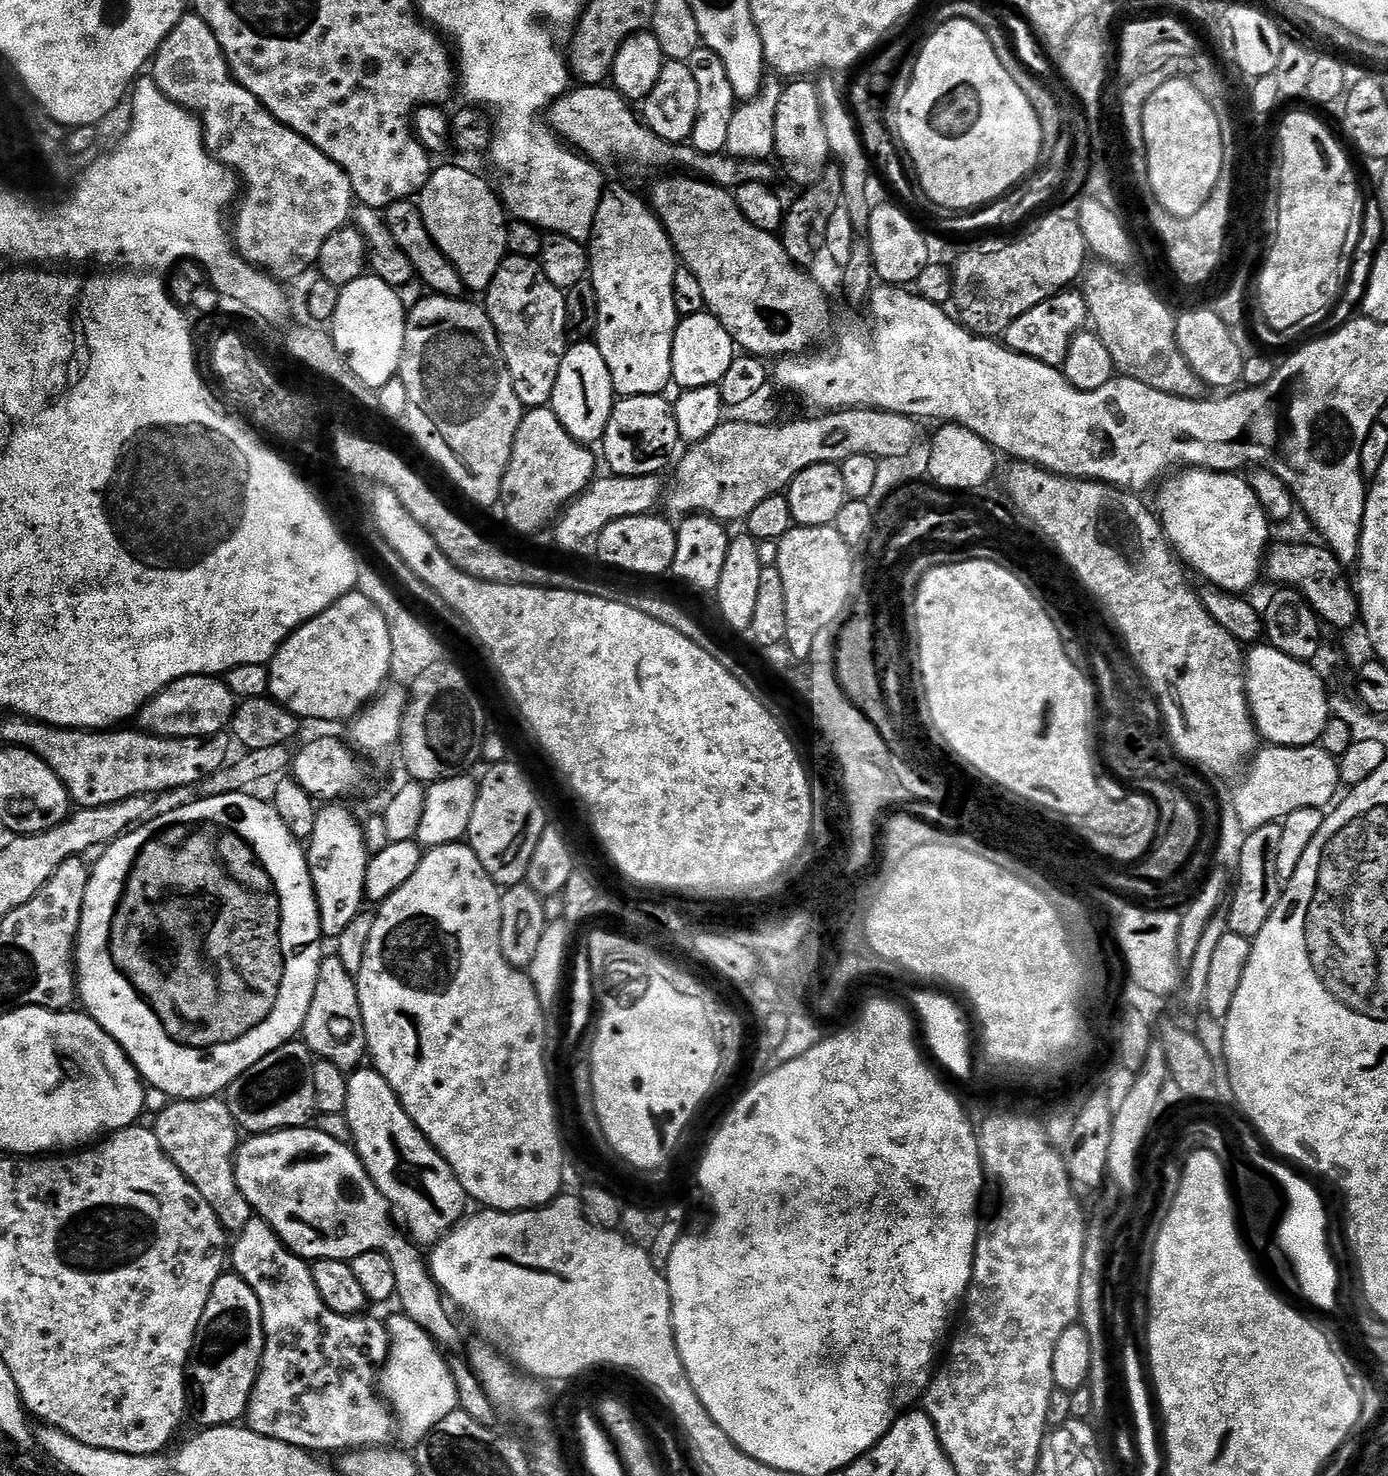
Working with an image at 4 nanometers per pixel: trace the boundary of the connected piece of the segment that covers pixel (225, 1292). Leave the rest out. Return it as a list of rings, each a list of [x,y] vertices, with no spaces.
[[[221,1274],[210,1290],[210,1302],[206,1302],[206,1310],[202,1310],[202,1322],[198,1322],[196,1337],[192,1343],[192,1353],[188,1356],[188,1370],[186,1376],[190,1381],[190,1400],[194,1405],[194,1412],[196,1408],[196,1420],[200,1423],[200,1426],[203,1426],[204,1428],[217,1428],[223,1424],[236,1424],[247,1417],[250,1394],[254,1390],[254,1382],[258,1378],[258,1370],[260,1369],[263,1353],[264,1323],[262,1322],[262,1306],[258,1302],[258,1294],[254,1294],[254,1290],[250,1290],[248,1283],[240,1276],[235,1274]]]

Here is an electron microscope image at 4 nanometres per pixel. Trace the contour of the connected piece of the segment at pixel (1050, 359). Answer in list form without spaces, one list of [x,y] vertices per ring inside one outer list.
[[[1065,290],[1046,298],[1046,302],[1038,302],[1038,306],[1034,306],[1034,310],[1026,310],[1022,318],[1014,318],[1004,331],[1002,340],[1018,354],[1046,362],[1051,368],[1060,368],[1070,350],[1070,342],[1079,332],[1085,331],[1088,323],[1088,306],[1083,291]]]

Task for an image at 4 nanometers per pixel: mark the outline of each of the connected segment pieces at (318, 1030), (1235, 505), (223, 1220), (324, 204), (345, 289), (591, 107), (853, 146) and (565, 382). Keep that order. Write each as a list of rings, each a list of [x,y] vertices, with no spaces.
[[[325,955],[320,962],[318,982],[314,986],[314,998],[310,1002],[310,1010],[306,1014],[306,1022],[302,1029],[303,1043],[307,1044],[313,1057],[334,1062],[334,1066],[345,1070],[361,1067],[368,1051],[368,1039],[362,1022],[362,1010],[358,1002],[356,978],[342,966],[339,956]]]
[[[1190,467],[1177,472],[1180,472],[1177,476],[1169,475],[1159,485],[1161,488],[1158,519],[1164,525],[1164,534],[1168,537],[1169,544],[1172,545],[1177,557],[1193,573],[1196,571],[1211,587],[1222,592],[1247,593],[1247,588],[1254,587],[1256,579],[1262,576],[1266,553],[1270,547],[1270,521],[1262,510],[1262,502],[1254,498],[1254,490],[1250,490],[1243,475]]]
[[[207,1096],[201,1100],[173,1099],[164,1110],[154,1116],[154,1131],[158,1146],[186,1174],[186,1178],[210,1202],[210,1210],[224,1227],[225,1233],[238,1234],[254,1219],[250,1202],[236,1181],[236,1150],[242,1132],[234,1114],[230,1114],[228,1101]]]
[[[185,14],[178,22],[178,26],[174,26],[174,30],[170,30],[166,42],[162,42],[162,46],[156,51],[155,57],[151,61],[150,76],[160,87],[162,94],[166,94],[166,98],[170,98],[178,106],[182,106],[185,112],[194,112],[202,118],[204,144],[207,146],[209,154],[225,168],[233,169],[242,185],[242,195],[239,197],[238,207],[235,209],[235,212],[237,211],[236,232],[234,231],[234,248],[240,253],[240,257],[248,264],[255,266],[257,270],[263,270],[280,282],[293,282],[304,271],[317,267],[322,254],[322,246],[326,246],[326,238],[330,238],[330,234],[345,227],[352,214],[354,197],[347,174],[333,160],[326,158],[326,154],[322,154],[322,150],[318,150],[318,146],[314,146],[309,140],[302,138],[302,134],[294,134],[294,130],[290,130],[282,122],[278,122],[278,118],[274,118],[274,114],[270,114],[270,110],[266,110],[262,106],[262,102],[258,102],[258,98],[254,98],[254,94],[250,94],[250,90],[246,90],[232,77],[222,46],[218,46],[218,38],[214,38],[214,30],[210,30],[210,26],[206,22],[202,22],[202,18],[198,15]]]
[[[365,274],[341,287],[330,333],[344,363],[366,388],[379,390],[386,386],[386,382],[397,379],[406,342],[407,321],[399,291],[382,282],[382,278]]]
[[[606,84],[579,85],[561,95],[547,109],[546,122],[567,145],[602,168],[626,164],[642,170],[664,170],[675,164],[678,167],[675,169],[729,190],[750,182],[766,185],[776,182],[777,169],[769,161],[734,159],[725,153],[706,155],[687,143],[674,145],[653,134],[632,108],[633,105],[615,87]]]
[[[824,74],[816,82],[819,102],[822,106],[823,125],[826,129],[827,142],[830,143],[830,154],[843,172],[844,197],[842,206],[848,209],[857,235],[864,236],[868,233],[870,214],[873,210],[872,201],[870,202],[868,196],[870,160],[860,141],[859,132],[855,128],[851,111],[843,98],[842,92],[839,92],[835,80],[837,79],[833,75]]]
[[[594,342],[572,344],[560,363],[558,382],[554,382],[550,407],[554,414],[558,414],[558,422],[562,422],[562,426],[566,426],[568,433],[580,444],[595,445],[595,440],[597,443],[604,439],[613,403],[614,389],[610,370],[598,346]]]

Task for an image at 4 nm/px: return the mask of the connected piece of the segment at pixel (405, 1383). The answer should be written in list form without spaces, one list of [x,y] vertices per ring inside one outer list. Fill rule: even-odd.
[[[395,1315],[386,1320],[390,1346],[388,1360],[378,1377],[378,1392],[394,1417],[399,1439],[401,1436],[409,1446],[415,1446],[442,1422],[442,1418],[446,1418],[446,1414],[457,1411],[459,1398],[445,1353],[436,1347],[422,1326],[410,1322],[408,1316]]]

